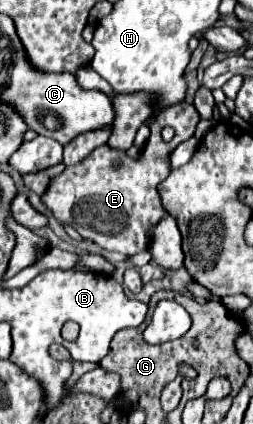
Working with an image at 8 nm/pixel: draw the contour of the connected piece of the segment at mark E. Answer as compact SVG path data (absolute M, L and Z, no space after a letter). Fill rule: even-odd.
M178 103L164 109L152 123L150 136L140 151L138 159L128 157L122 149L112 149L110 145L96 147L84 161L66 167L60 175L56 175L46 193L42 195L42 203L52 211L60 225L92 225L92 229L84 235L84 239L94 241L106 251L118 251L126 257L136 255L148 249L148 235L166 215L162 201L158 199L158 183L162 183L170 175L170 153L186 139L190 139L200 121L200 113L190 103ZM164 125L174 127L172 141L164 141L160 137L160 129ZM112 161L120 161L120 169L112 169Z

